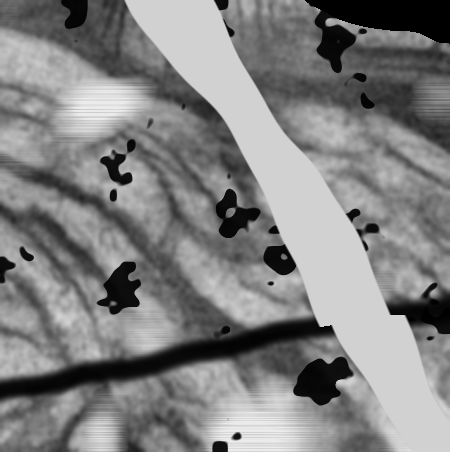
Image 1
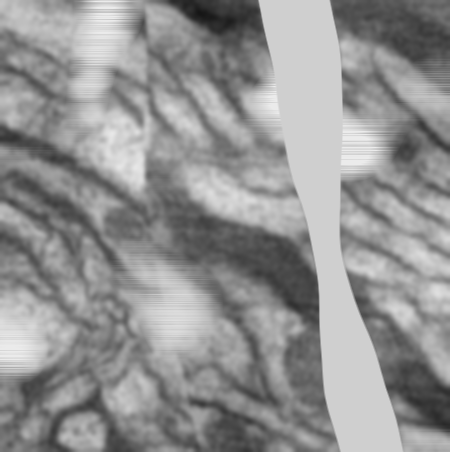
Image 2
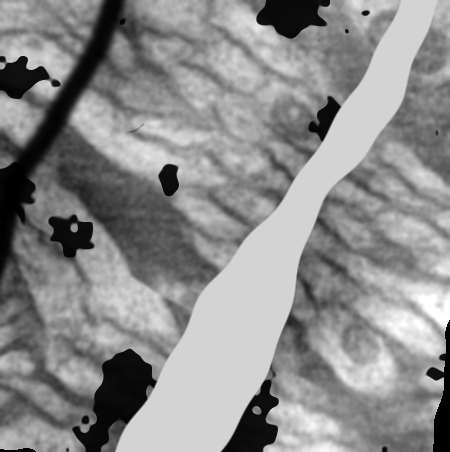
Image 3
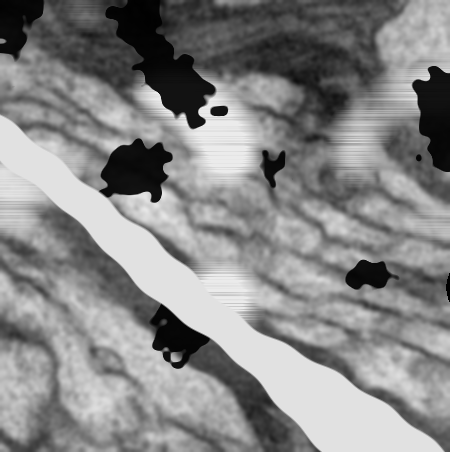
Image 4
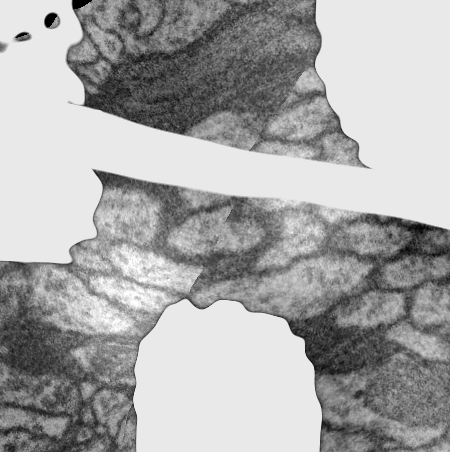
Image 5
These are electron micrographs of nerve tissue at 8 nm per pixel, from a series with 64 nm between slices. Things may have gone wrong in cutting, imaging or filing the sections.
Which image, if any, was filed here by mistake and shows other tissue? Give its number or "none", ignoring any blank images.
none

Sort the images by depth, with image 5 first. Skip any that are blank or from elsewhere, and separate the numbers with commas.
5, 2, 1, 3, 4

